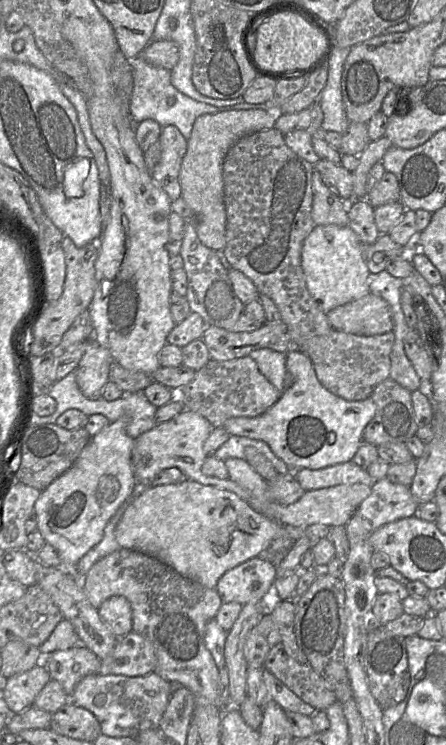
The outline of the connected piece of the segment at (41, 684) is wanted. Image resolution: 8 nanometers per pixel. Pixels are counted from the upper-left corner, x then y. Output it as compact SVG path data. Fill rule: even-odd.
M44 663L31 670L14 675L3 681L2 709L8 714L18 714L32 707L37 696L51 680Z

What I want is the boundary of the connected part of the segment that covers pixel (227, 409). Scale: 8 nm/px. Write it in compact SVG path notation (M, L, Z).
M249 356L229 361L210 360L196 372L194 379L181 389L173 390L184 410L199 413L213 428L223 427L232 417L256 417L271 408L281 393L259 371Z

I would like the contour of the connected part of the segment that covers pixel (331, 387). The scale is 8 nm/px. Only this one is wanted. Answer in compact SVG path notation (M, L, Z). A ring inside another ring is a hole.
M332 329L328 334L303 340L297 349L309 357L319 382L328 391L348 401L361 401L369 398L376 386L389 378L394 341L392 331L361 336Z

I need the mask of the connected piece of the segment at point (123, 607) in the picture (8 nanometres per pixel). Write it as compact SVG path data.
M112 596L97 609L99 616L116 638L132 631L132 609L123 596Z

